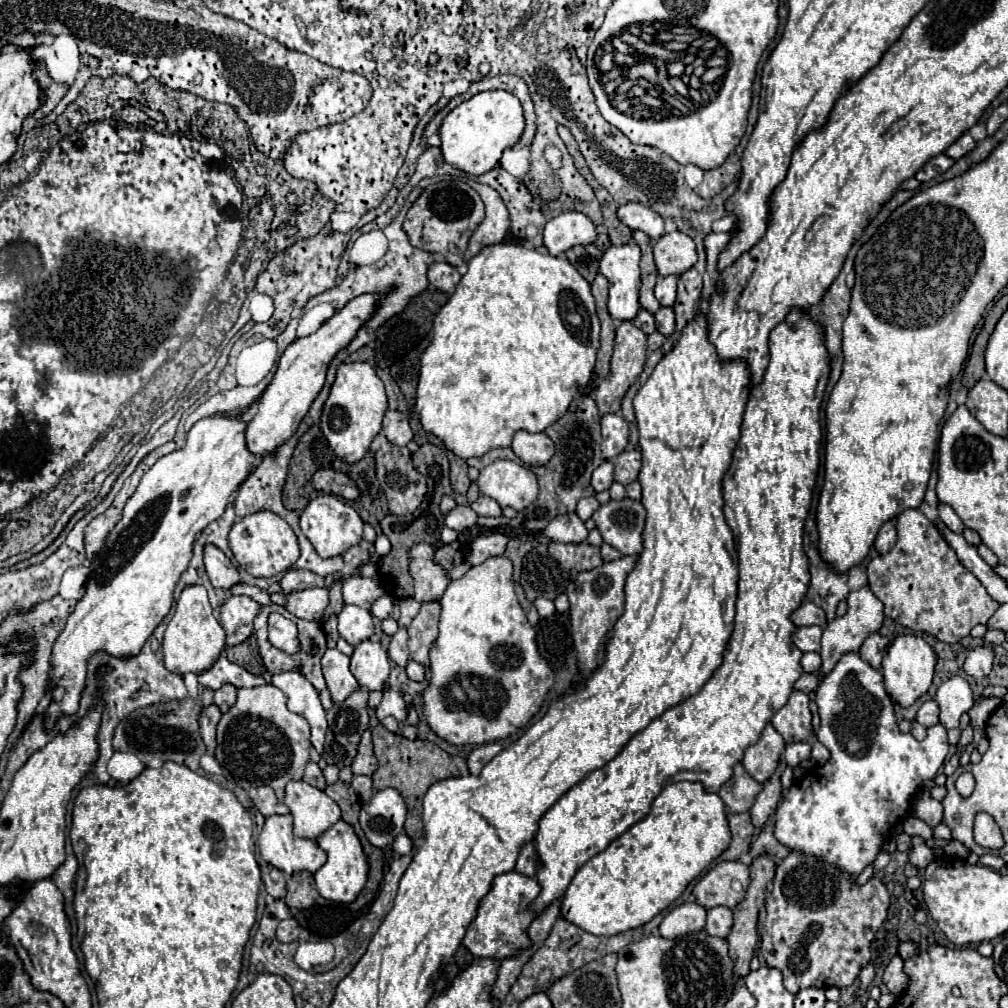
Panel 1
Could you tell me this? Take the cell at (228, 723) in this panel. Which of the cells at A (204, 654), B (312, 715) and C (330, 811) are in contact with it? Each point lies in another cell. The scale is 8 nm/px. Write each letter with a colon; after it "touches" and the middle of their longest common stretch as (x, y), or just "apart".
A: apart
B: touches (293, 711)
C: touches (287, 783)

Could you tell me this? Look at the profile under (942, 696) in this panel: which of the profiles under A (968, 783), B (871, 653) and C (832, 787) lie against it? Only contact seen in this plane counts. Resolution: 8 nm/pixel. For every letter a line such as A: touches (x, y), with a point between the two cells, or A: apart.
A: apart
B: apart
C: touches (943, 725)

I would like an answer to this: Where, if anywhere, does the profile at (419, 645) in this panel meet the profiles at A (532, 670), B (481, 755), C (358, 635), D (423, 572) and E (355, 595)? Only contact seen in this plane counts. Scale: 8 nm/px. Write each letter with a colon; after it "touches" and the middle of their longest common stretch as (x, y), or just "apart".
A: touches (437, 634)
B: apart
C: apart
D: touches (429, 601)
E: apart

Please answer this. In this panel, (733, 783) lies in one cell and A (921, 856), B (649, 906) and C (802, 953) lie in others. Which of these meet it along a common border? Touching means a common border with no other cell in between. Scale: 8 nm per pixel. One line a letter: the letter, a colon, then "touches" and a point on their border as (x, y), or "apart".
A: apart
B: touches (722, 801)
C: apart

